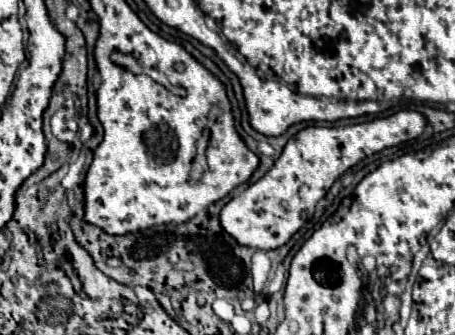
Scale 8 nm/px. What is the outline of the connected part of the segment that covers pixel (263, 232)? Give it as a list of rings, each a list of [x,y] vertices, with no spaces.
[[[401,110],[393,116],[353,126],[307,126],[285,144],[273,168],[261,180],[223,206],[221,226],[243,246],[259,250],[279,248],[313,216],[315,204],[343,172],[363,160],[363,156],[417,138],[425,126],[425,116],[415,110]]]

